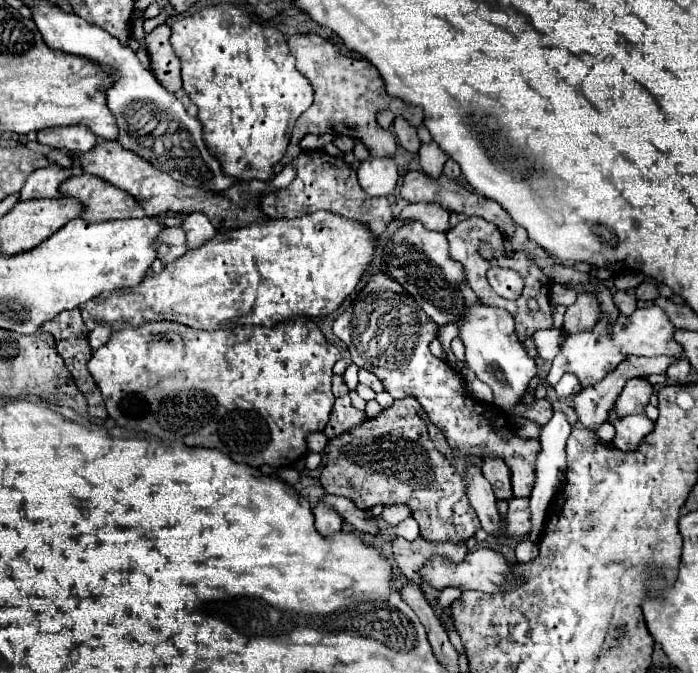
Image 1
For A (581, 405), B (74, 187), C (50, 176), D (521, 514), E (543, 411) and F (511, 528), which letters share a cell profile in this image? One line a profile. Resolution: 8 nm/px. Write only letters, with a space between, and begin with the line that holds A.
A
B
C
D F
E

